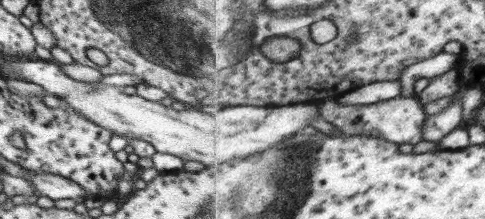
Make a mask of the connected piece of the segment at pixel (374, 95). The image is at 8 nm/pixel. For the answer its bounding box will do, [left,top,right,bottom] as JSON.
[339,80,403,106]

